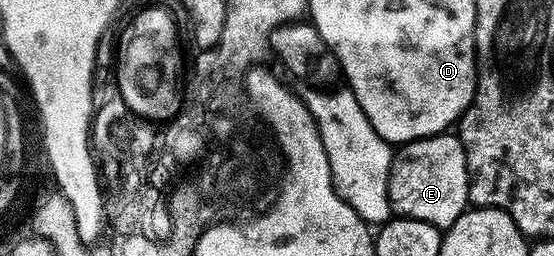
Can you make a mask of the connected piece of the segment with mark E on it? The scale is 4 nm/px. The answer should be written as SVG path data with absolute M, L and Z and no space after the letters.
M441 133L403 144L392 156L392 172L388 178L388 202L391 210L397 216L426 221L441 229L452 227L454 221L458 221L460 214L469 210L470 207L468 202L468 162L459 138L452 133Z

